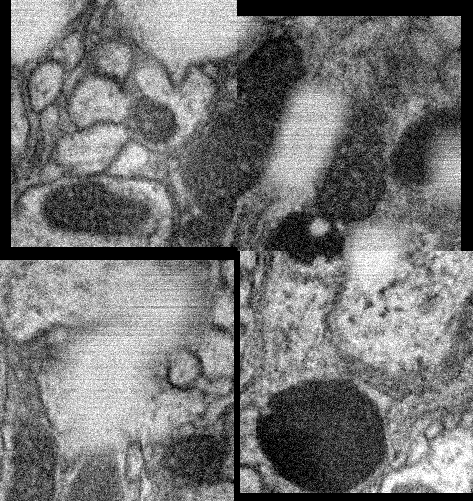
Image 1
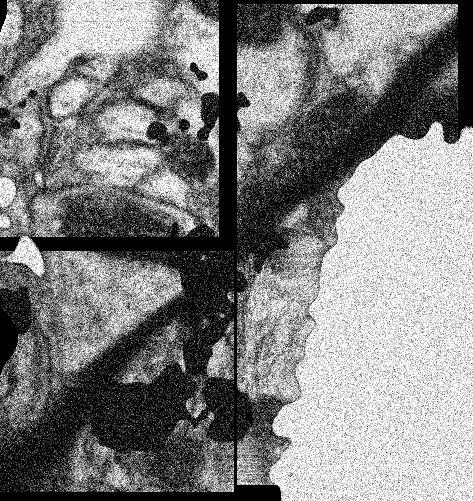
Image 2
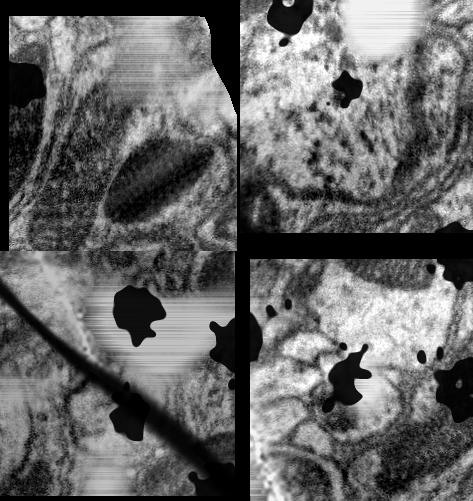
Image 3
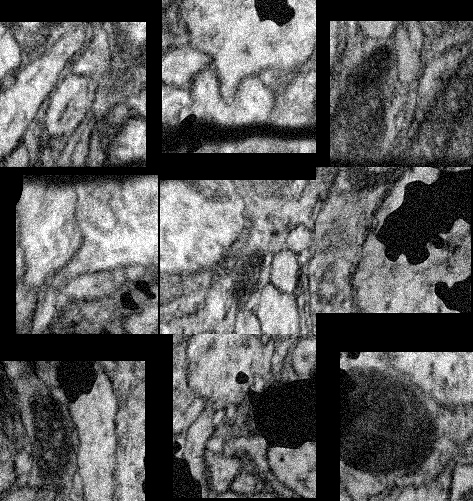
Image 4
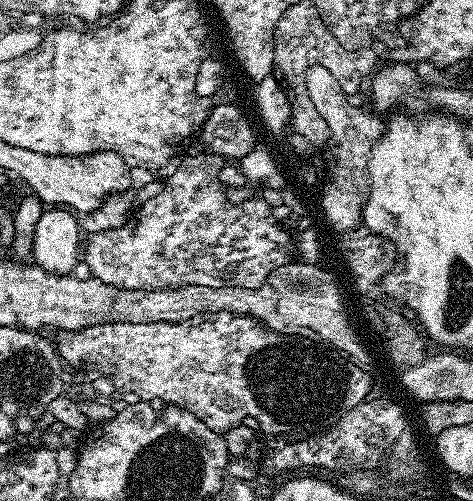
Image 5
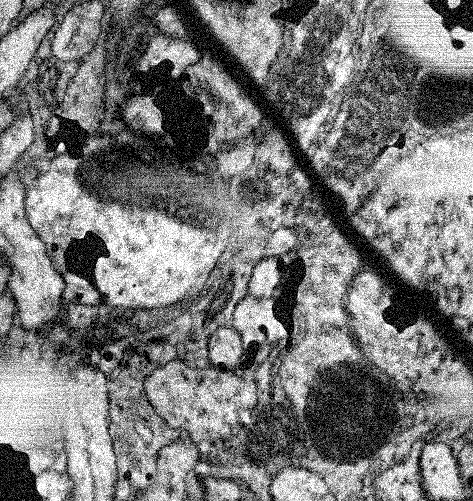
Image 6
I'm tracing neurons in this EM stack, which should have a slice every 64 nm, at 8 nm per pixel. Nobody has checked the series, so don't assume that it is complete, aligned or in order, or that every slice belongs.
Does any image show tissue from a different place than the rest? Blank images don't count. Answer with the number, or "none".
5

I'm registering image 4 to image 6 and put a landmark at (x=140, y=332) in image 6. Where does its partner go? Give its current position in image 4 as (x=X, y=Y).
(x=175, y=305)

